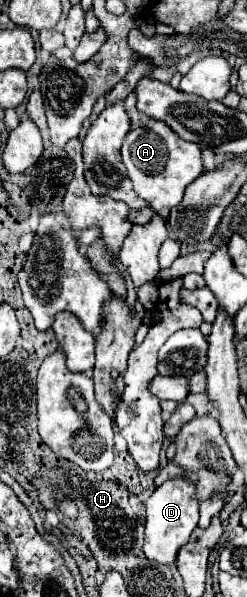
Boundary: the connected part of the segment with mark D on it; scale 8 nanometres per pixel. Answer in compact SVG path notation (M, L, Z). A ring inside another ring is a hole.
M186 479L164 481L146 501L146 535L144 535L146 557L162 565L174 565L178 549L186 545L196 525L198 525L198 501L194 483Z

